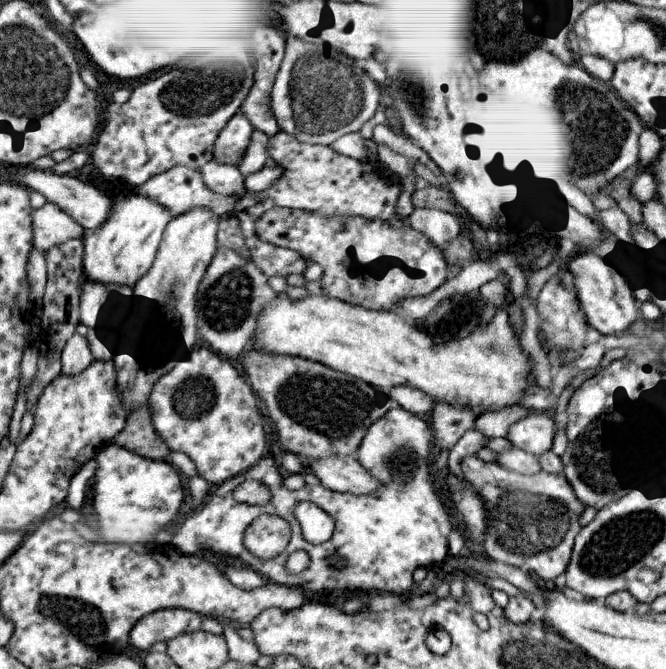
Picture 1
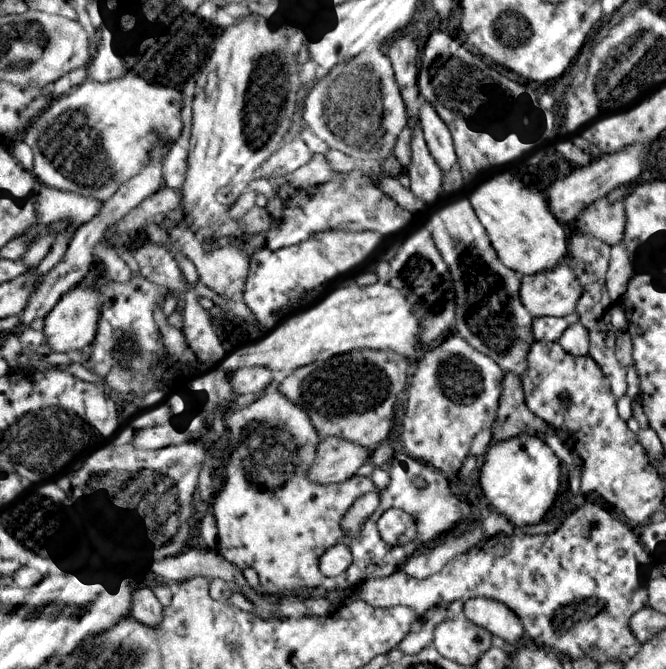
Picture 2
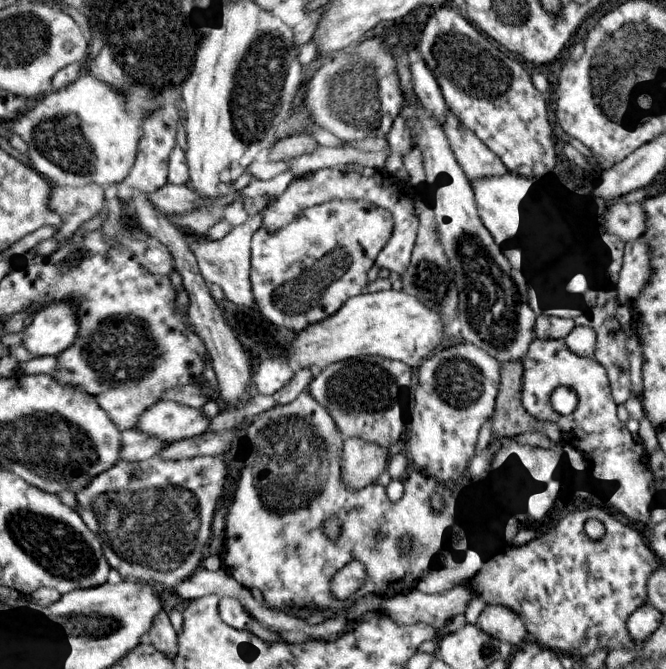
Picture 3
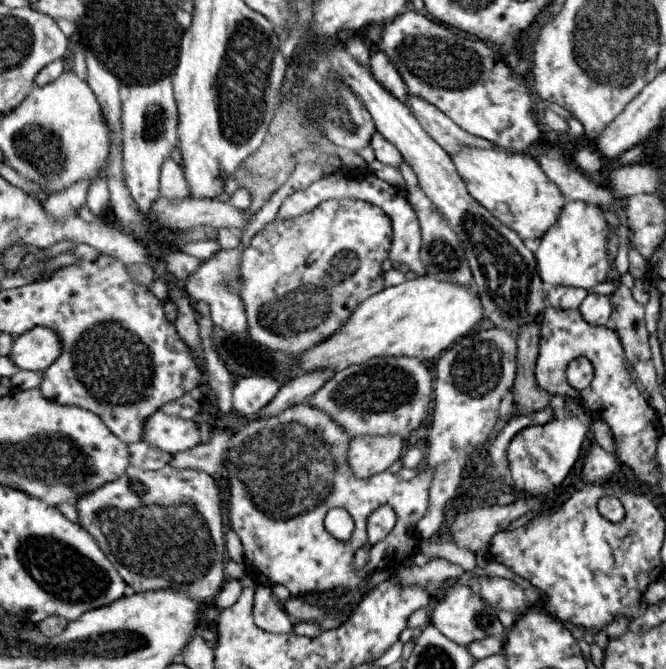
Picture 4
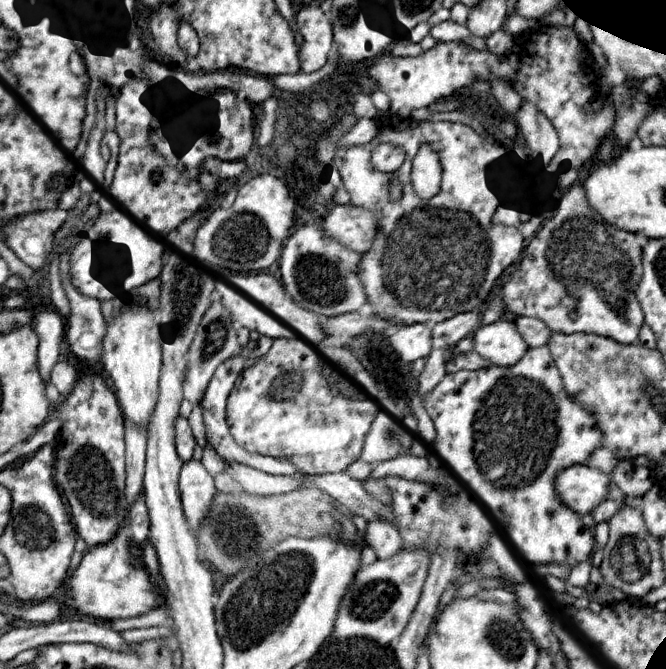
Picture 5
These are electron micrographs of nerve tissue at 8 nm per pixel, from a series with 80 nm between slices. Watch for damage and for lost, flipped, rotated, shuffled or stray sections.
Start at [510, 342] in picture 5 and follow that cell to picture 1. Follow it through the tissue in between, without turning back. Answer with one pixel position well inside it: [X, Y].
[533, 434]

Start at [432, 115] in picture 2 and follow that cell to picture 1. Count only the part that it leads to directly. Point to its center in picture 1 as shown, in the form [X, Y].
[231, 145]

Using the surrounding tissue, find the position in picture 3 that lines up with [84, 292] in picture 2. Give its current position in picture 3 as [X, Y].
[79, 290]

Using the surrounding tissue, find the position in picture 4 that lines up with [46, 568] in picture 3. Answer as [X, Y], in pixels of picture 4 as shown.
[54, 593]

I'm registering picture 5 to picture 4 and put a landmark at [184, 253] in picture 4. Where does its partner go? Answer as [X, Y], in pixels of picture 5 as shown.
[413, 481]

